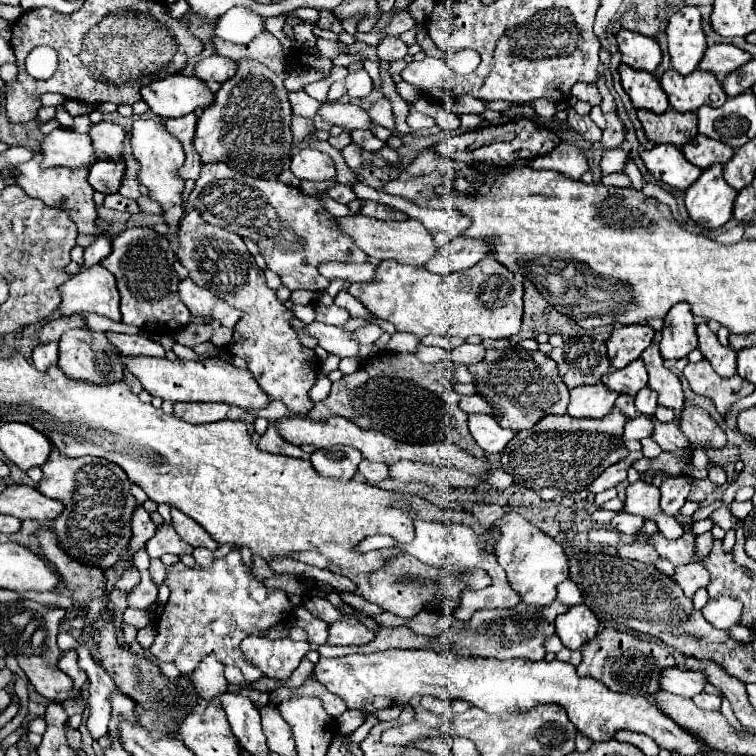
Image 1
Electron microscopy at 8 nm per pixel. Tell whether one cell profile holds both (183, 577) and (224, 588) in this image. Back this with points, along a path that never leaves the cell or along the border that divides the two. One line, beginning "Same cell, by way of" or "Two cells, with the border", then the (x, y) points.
Same cell, by way of (204, 585)

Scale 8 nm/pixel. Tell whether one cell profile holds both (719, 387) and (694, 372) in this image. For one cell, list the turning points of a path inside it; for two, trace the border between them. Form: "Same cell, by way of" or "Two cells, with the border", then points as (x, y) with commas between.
Same cell, by way of (703, 383)

